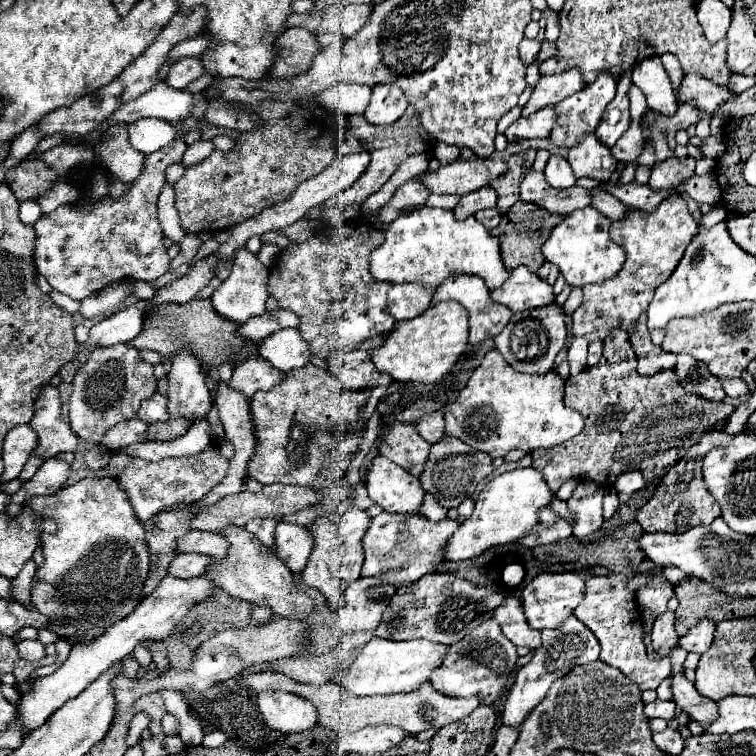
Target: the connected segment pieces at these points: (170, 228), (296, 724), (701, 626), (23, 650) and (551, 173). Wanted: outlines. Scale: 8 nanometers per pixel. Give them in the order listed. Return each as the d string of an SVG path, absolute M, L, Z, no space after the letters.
M164 184L162 192L160 192L158 220L160 220L160 228L162 228L166 238L170 238L176 244L180 244L184 240L186 232L180 226L180 218L178 218L176 206L174 206L174 190L170 184Z
M262 690L256 698L264 722L282 734L304 732L318 722L314 704L302 696L282 690Z
M702 620L698 622L686 636L680 638L680 646L686 652L696 652L696 654L704 654L710 644L712 644L712 636L714 636L714 628L716 624L712 620Z
M22 640L16 644L16 648L18 648L20 658L24 658L24 660L40 660L46 656L44 646L38 640Z
M558 154L550 156L550 160L546 162L546 168L544 168L544 174L546 174L546 180L554 188L570 188L576 182L576 176L574 176L568 160Z

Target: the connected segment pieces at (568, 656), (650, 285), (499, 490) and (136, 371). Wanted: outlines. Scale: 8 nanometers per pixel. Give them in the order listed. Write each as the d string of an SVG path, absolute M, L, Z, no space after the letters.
M570 616L570 620L564 620L558 628L542 630L542 646L536 648L530 662L524 664L522 668L518 668L518 672L516 672L514 686L510 688L508 698L504 702L502 722L520 728L520 724L522 724L524 716L530 712L530 708L534 708L536 704L540 704L540 700L544 700L552 682L566 676L578 664L588 664L588 662L598 660L598 654L600 654L600 644L598 644L596 636L576 616Z
M672 192L668 198L664 198L654 212L630 208L622 220L612 222L610 238L618 246L622 246L622 250L626 252L626 262L614 278L598 284L586 284L582 288L584 300L572 314L574 336L586 336L588 340L594 340L604 338L610 328L628 330L648 308L656 286L670 278L686 246L696 234L698 224L688 212L686 200L678 196L678 192Z
M518 468L502 472L492 478L484 490L474 498L474 512L470 518L460 520L458 530L450 536L444 546L444 560L466 560L486 552L498 544L516 542L520 536L528 534L530 528L538 522L538 508L548 502L548 492L544 478L534 468Z
M114 344L110 348L94 350L86 364L76 372L72 382L72 392L68 400L68 418L72 432L86 440L100 444L104 434L122 420L136 418L142 400L156 392L154 366L144 362L132 346Z

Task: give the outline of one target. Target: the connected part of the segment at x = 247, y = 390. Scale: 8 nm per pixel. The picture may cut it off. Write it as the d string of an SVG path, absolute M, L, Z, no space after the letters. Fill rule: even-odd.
M248 358L246 362L234 368L234 376L230 380L232 388L242 390L248 398L258 390L272 390L280 380L286 378L286 372L276 370L264 358Z

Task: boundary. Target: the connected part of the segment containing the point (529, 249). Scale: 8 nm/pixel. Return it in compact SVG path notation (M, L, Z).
M518 200L504 216L502 222L492 230L494 236L500 238L500 252L502 252L502 262L508 270L514 270L516 266L524 264L530 270L538 270L544 262L544 256L540 252L540 246L544 244L546 236L550 236L550 228L554 228L554 224L558 224L558 220L562 220L558 214L550 214L542 208L538 208L536 204L530 202L522 202Z

